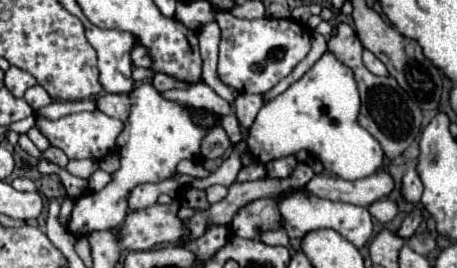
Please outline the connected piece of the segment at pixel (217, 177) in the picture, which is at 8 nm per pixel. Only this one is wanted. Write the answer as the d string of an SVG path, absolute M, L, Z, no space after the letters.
M244 141L238 143L238 145L234 145L232 155L222 163L222 167L220 167L218 171L214 171L214 173L212 173L210 177L206 177L206 179L194 179L194 181L190 181L188 187L192 187L192 189L208 189L208 187L212 187L212 185L226 185L226 187L230 187L230 185L234 183L238 171L242 169L240 155L242 155L244 151L246 151L246 143L244 143Z

